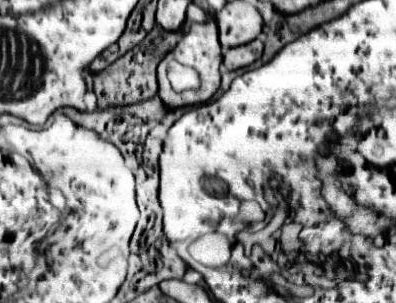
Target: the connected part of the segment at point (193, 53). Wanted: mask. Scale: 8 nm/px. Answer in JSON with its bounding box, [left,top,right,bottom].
[157,21,221,107]

